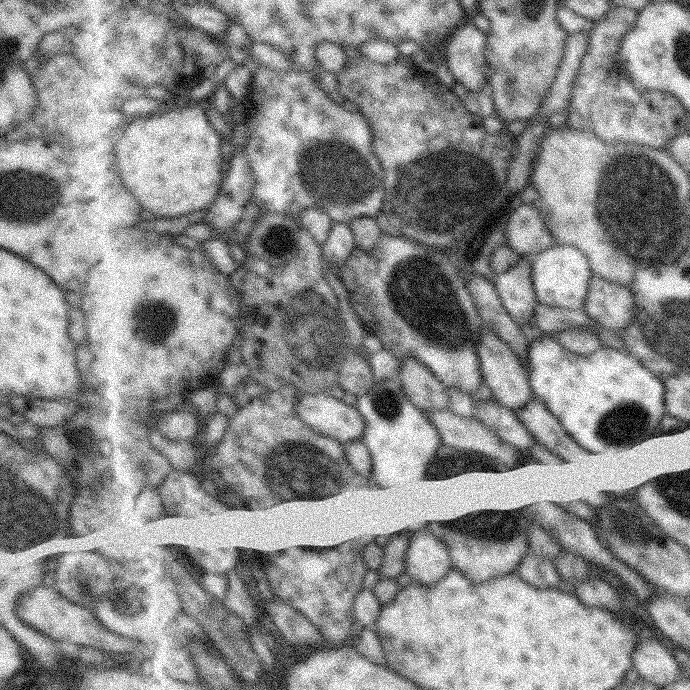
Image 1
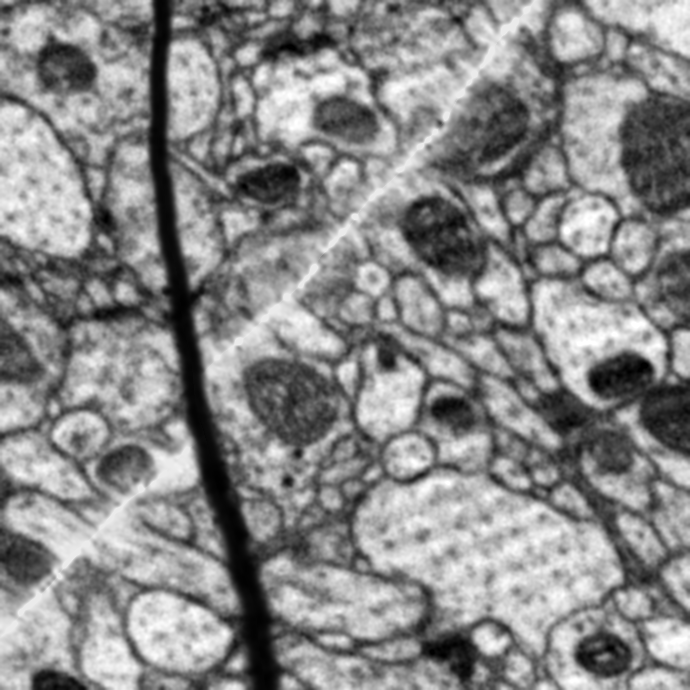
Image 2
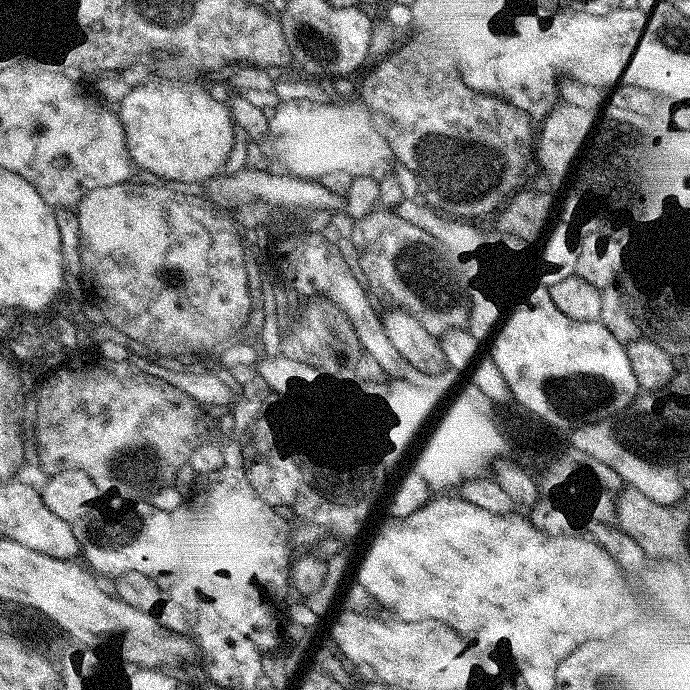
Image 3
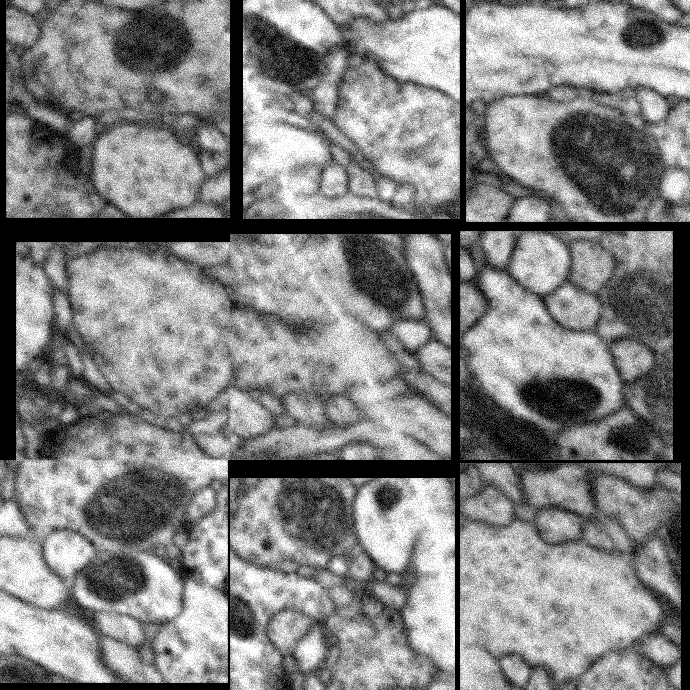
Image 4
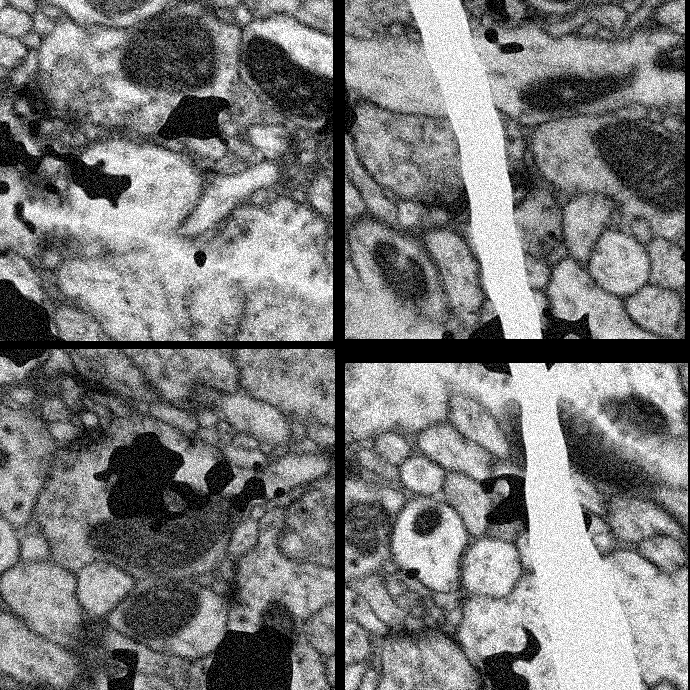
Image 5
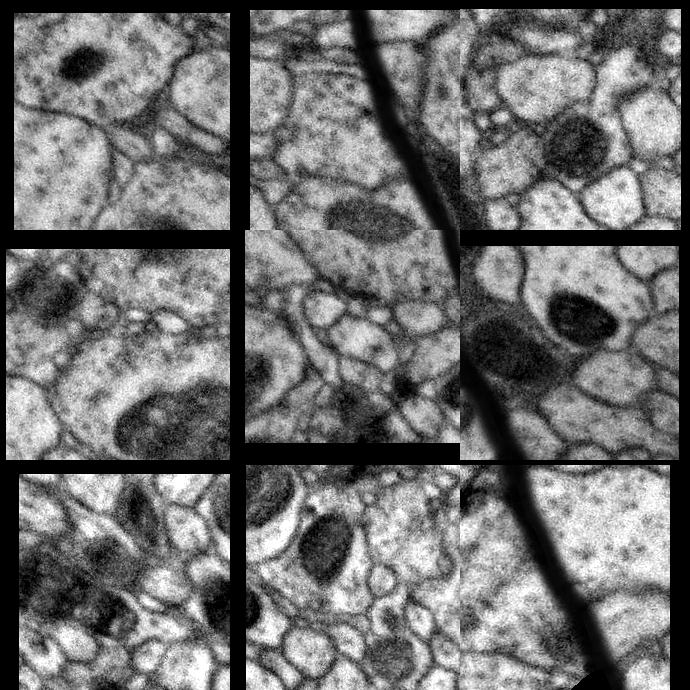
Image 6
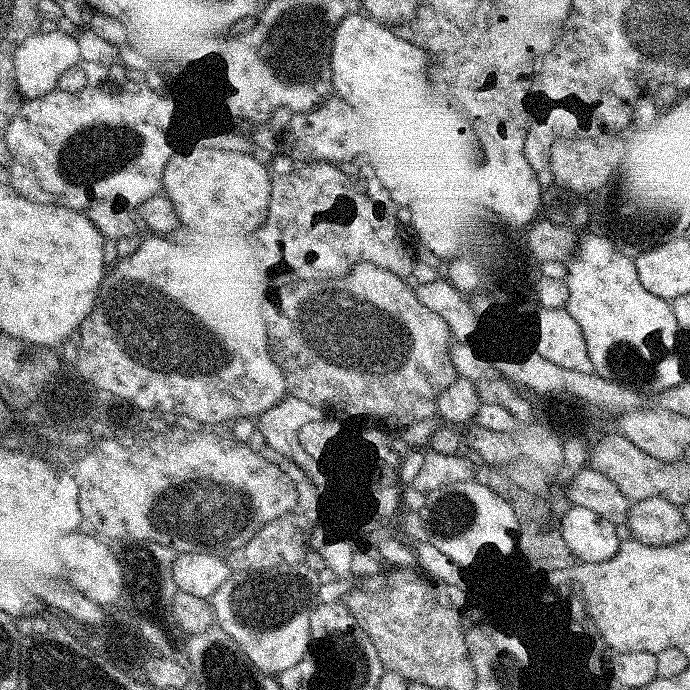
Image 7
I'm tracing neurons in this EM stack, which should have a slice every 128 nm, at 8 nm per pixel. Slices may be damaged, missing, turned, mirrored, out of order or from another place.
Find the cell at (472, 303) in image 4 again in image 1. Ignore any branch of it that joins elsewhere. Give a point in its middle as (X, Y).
(553, 321)

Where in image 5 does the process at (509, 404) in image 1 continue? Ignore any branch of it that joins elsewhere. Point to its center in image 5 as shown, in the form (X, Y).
(460, 272)

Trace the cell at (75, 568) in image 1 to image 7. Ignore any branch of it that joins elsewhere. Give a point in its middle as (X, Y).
(199, 574)

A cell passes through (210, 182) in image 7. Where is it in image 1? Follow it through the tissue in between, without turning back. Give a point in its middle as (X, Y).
(172, 161)

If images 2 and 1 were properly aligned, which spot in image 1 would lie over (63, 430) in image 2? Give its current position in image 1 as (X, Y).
(67, 577)

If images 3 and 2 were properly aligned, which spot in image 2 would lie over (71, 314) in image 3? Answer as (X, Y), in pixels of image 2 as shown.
(89, 256)

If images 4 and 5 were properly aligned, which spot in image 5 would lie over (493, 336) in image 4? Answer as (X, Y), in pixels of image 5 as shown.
(574, 368)

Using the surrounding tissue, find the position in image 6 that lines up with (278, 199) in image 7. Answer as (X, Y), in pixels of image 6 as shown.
(289, 101)

